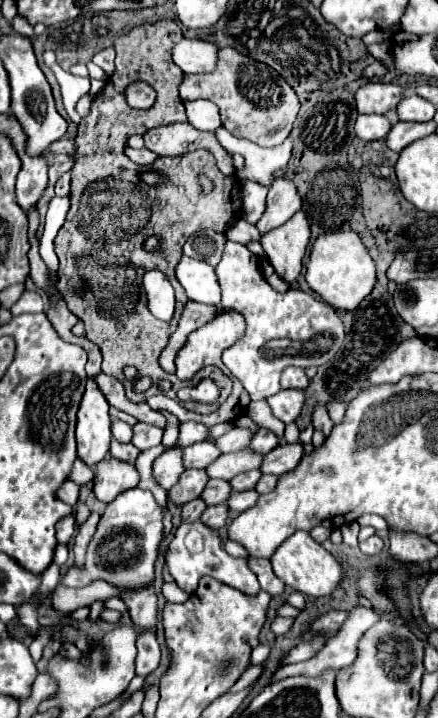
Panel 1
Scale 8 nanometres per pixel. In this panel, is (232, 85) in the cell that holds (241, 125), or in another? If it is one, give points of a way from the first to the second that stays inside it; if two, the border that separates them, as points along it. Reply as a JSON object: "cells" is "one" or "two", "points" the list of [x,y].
{"cells":"one","points":[[234,105]]}

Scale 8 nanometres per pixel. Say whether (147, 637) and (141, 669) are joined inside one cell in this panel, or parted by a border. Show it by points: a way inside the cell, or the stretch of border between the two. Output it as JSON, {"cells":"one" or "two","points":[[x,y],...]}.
{"cells":"one","points":[[141,651]]}

